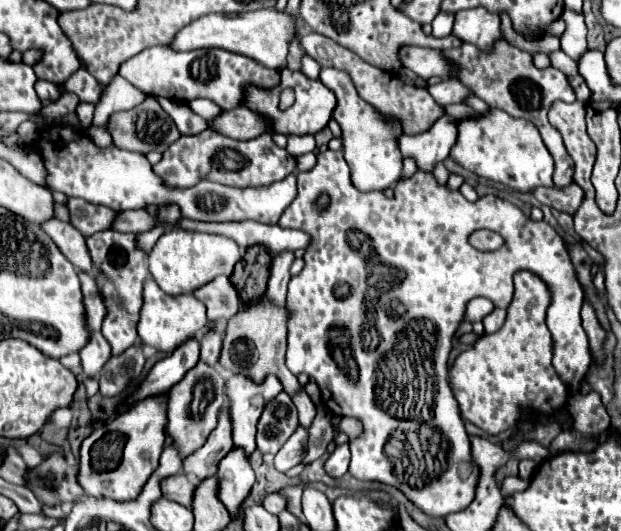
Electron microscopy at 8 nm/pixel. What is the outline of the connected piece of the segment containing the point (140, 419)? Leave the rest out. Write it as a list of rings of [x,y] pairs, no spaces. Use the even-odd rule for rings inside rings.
[[[160,394],[160,396],[150,396],[140,400],[138,404],[130,406],[126,412],[118,414],[114,420],[108,420],[104,426],[96,428],[82,442],[82,448],[80,448],[78,480],[80,480],[80,486],[86,490],[86,494],[112,496],[114,500],[134,500],[140,494],[140,488],[158,468],[158,460],[166,442],[166,434],[164,434],[166,424],[168,424],[168,394]],[[116,432],[122,436],[122,442],[124,442],[120,464],[114,470],[96,470],[92,466],[92,456],[90,456],[92,446],[106,434],[116,434]]]

